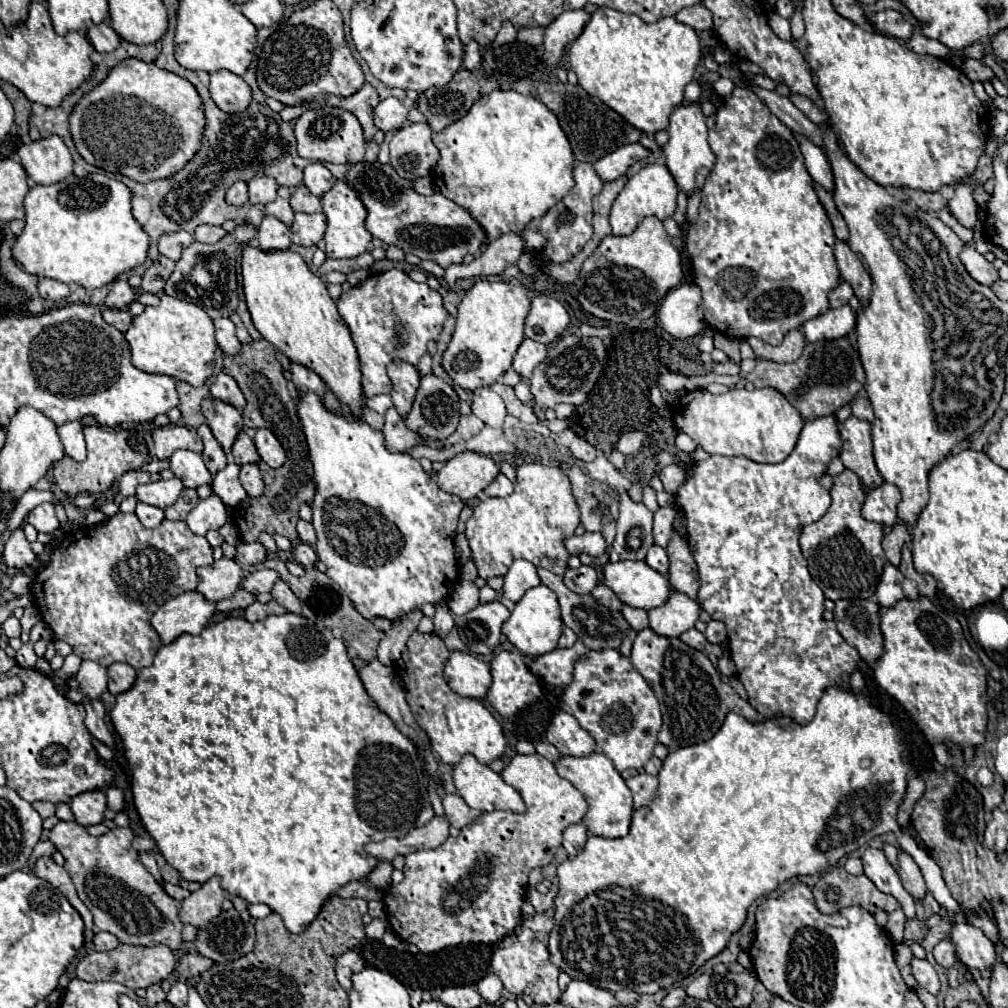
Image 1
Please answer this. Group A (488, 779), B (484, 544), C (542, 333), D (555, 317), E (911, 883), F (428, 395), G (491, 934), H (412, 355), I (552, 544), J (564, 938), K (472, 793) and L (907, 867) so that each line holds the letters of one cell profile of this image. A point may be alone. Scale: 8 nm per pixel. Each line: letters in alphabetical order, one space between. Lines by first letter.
A K
B I
C D
E L
F
G
H
J

